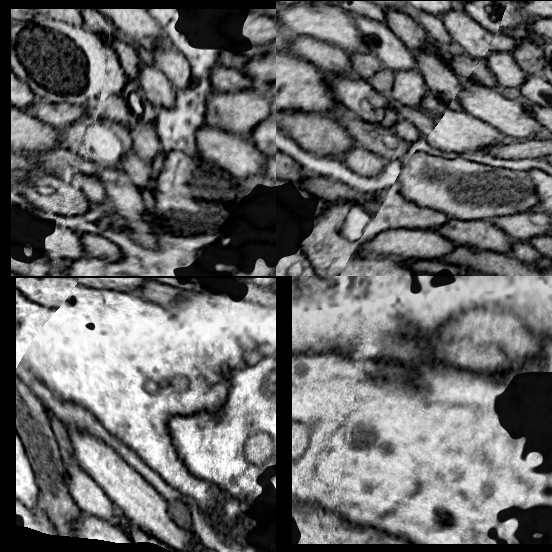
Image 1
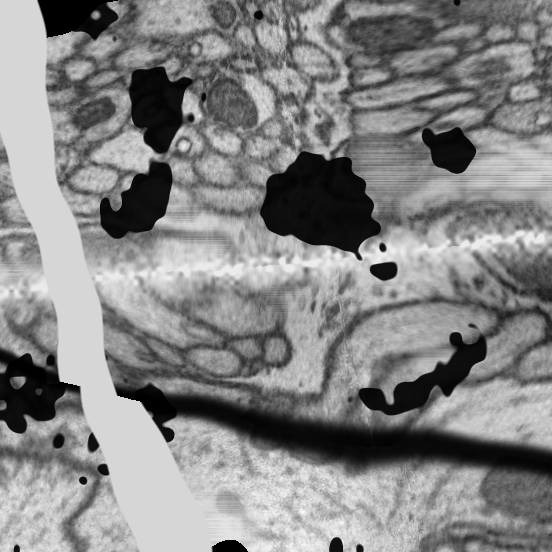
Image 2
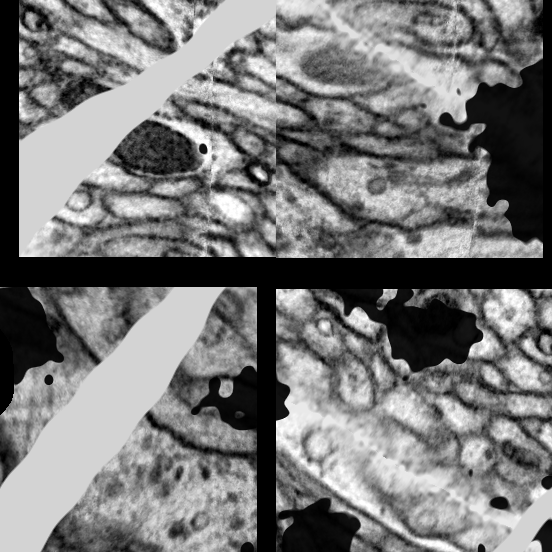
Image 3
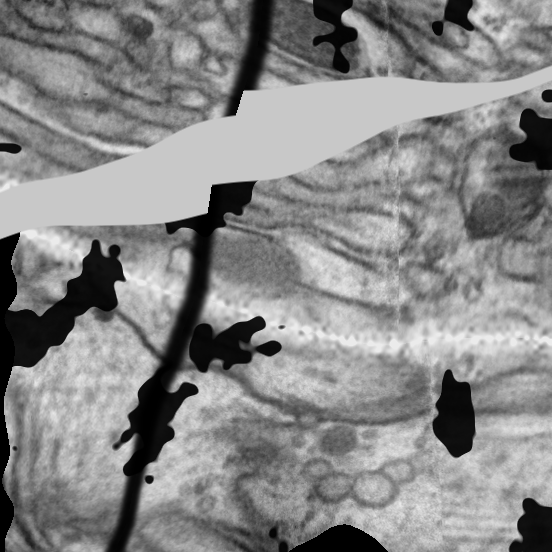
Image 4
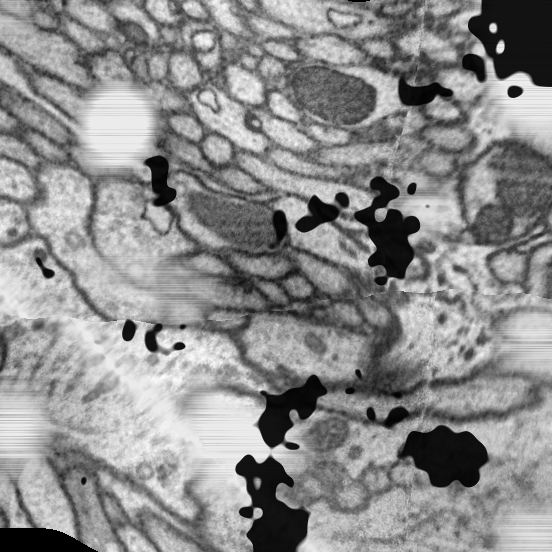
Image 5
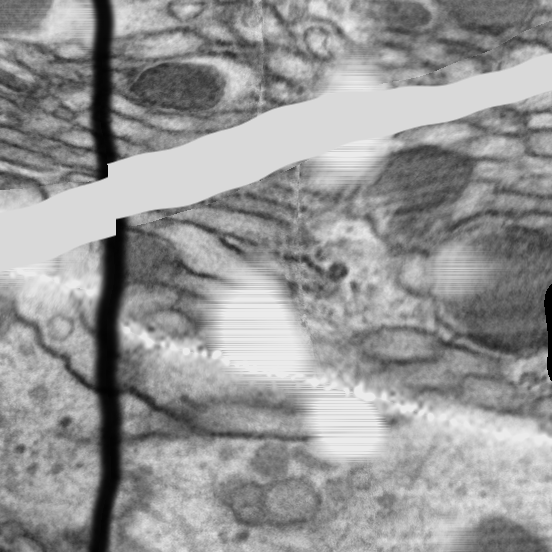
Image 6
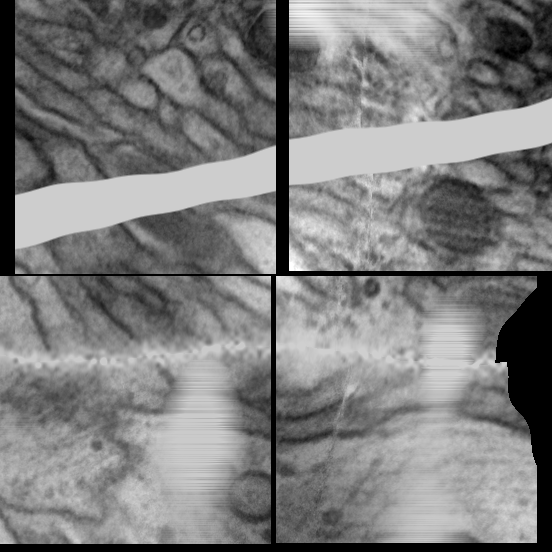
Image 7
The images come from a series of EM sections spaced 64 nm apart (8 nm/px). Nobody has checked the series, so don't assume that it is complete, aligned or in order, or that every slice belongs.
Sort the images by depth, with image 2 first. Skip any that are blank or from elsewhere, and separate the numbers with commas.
2, 7, 6, 5, 4, 1, 3

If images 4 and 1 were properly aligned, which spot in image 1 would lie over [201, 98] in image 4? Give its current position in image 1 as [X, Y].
[410, 128]

